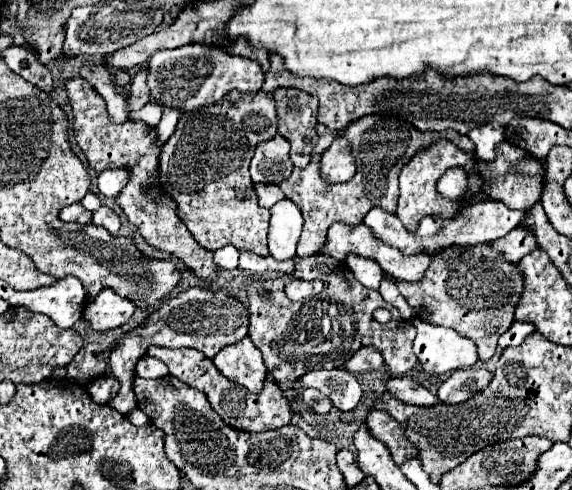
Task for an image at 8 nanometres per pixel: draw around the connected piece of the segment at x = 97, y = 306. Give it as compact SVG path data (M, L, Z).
M101 289L101 293L97 293L97 297L85 305L83 321L95 331L107 331L123 325L133 311L133 301L117 295L113 289Z

